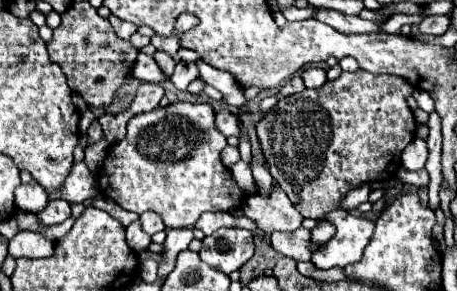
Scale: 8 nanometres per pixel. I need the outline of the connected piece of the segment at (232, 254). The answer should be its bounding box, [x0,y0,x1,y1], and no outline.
[201,227,253,273]

